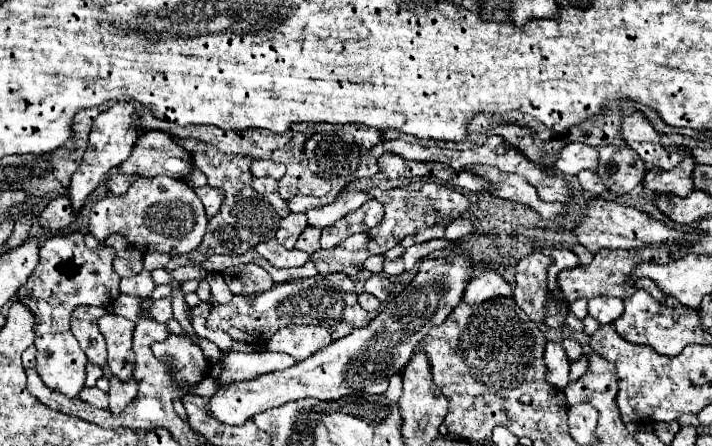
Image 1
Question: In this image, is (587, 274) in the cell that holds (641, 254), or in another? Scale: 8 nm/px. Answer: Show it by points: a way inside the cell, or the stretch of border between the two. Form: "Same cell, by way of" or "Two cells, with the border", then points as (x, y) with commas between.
Same cell, by way of (613, 267)

